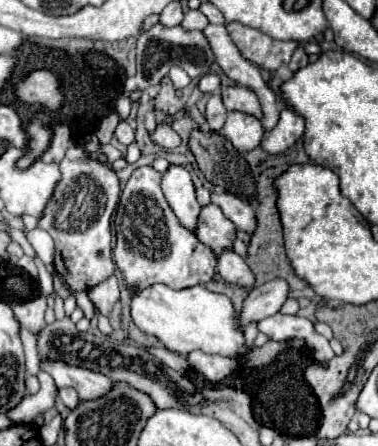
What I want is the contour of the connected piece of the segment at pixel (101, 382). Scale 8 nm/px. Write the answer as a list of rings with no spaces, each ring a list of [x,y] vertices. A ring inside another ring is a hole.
[[[43,361],[41,369],[45,369],[55,379],[57,387],[77,389],[79,401],[99,399],[115,387],[115,381],[103,373],[95,373],[83,367],[73,367],[61,361]]]

